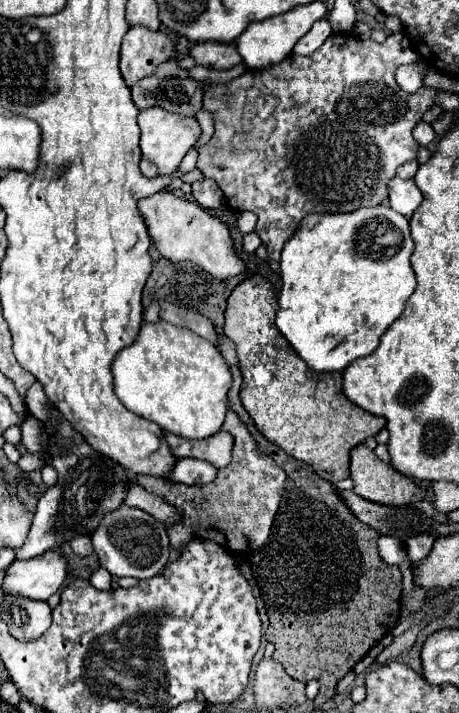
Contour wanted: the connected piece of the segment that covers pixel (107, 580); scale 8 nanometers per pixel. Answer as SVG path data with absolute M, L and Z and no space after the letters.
M97 568L93 574L91 574L91 580L89 580L95 588L99 590L109 590L111 588L111 576L105 568Z

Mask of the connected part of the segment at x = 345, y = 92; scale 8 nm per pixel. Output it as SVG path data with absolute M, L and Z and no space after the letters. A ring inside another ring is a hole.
M403 32L389 34L383 44L377 44L373 40L355 38L353 34L331 34L323 42L323 46L317 52L313 52L313 56L291 54L281 64L273 64L273 66L263 68L263 70L247 70L245 74L231 80L229 84L205 84L203 108L207 112L211 112L215 118L215 134L199 150L197 168L203 172L205 178L211 178L217 182L217 186L223 190L231 208L237 208L239 212L249 210L249 212L257 214L259 220L257 220L255 232L259 234L259 238L267 246L267 254L271 260L279 262L281 248L283 248L285 240L289 240L293 236L293 232L303 216L307 216L311 212L351 212L351 210L357 210L363 206L377 206L387 198L387 180L391 180L395 176L395 168L399 168L403 162L415 160L419 146L413 140L411 130L415 128L417 122L421 122L423 114L433 106L433 98L439 90L421 88L415 94L407 94L403 90L399 90L399 86L395 84L395 70L403 64L411 64L415 58L415 52L411 48L399 46L399 36L403 36Z

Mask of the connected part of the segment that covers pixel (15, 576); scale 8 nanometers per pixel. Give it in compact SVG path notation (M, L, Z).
M55 550L31 560L15 560L7 568L3 592L21 594L31 600L47 600L67 578L67 558Z

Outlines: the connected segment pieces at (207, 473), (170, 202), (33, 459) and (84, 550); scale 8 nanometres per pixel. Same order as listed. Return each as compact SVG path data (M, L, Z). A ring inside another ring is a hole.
M181 458L181 460L177 460L177 466L171 472L171 480L187 484L187 486L209 484L215 480L217 472L219 470L209 462L203 462L197 458Z
M157 192L149 198L143 198L139 202L139 210L147 222L147 230L155 242L155 248L167 260L195 262L217 280L227 280L231 276L247 272L245 262L235 254L229 228L219 218L205 212L199 204L181 200L171 192Z
M25 454L25 456L17 462L17 466L19 466L23 472L31 472L31 470L43 468L43 466L45 466L45 460L43 460L43 456L39 456L39 454Z
M75 536L75 538L71 540L71 548L73 548L73 552L75 552L77 556L89 556L89 554L93 552L93 548L91 548L91 538L89 538L89 536Z

